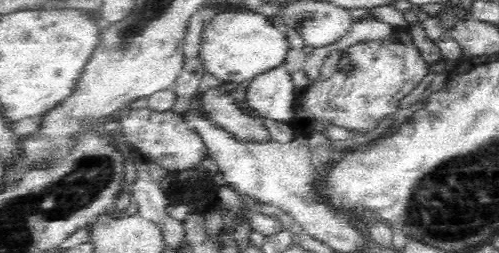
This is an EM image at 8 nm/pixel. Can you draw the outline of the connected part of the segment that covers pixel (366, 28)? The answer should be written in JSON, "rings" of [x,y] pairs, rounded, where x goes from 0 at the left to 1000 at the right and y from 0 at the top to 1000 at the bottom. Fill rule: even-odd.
{"rings":[[[749,67],[715,79],[683,158],[659,178],[659,194],[665,209],[677,198],[691,202],[695,186],[711,182],[711,170],[733,166],[739,154],[776,154],[784,142],[788,115],[784,99],[766,91]]]}

